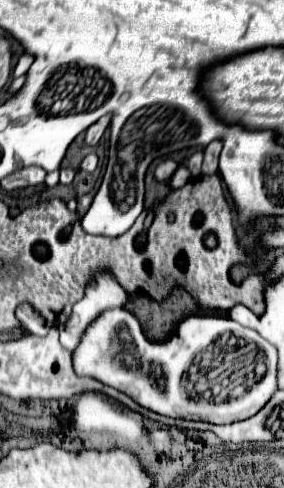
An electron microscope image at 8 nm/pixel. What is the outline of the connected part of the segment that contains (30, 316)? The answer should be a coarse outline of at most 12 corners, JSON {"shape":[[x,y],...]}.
{"shape":[[28,304],[16,316],[30,334],[46,336],[50,328]]}

